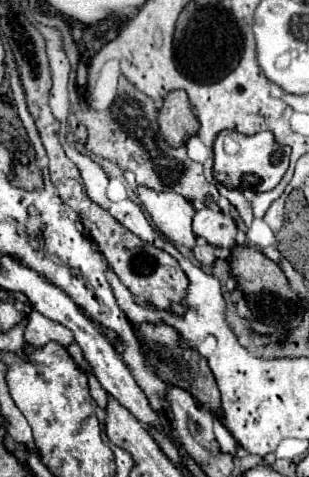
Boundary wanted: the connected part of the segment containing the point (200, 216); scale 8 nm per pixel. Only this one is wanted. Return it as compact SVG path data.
M202 208L194 216L194 234L202 236L212 246L232 248L236 244L238 228L232 216Z

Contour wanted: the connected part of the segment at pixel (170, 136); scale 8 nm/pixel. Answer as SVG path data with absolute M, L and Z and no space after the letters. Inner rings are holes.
M174 90L164 98L158 112L158 124L170 146L182 146L192 134L198 132L200 124L184 90Z

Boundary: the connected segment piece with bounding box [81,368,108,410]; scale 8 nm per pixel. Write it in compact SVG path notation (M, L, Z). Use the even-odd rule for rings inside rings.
M83 368L81 370L88 376L88 386L92 398L97 405L105 410L108 401L108 393L102 388L97 378L90 372L86 372Z

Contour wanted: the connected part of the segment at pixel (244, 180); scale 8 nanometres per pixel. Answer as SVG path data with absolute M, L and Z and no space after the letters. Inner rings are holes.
M222 130L214 142L214 178L230 188L266 192L272 190L288 170L290 146L276 142L272 132L258 132L254 136L242 136L234 130Z

